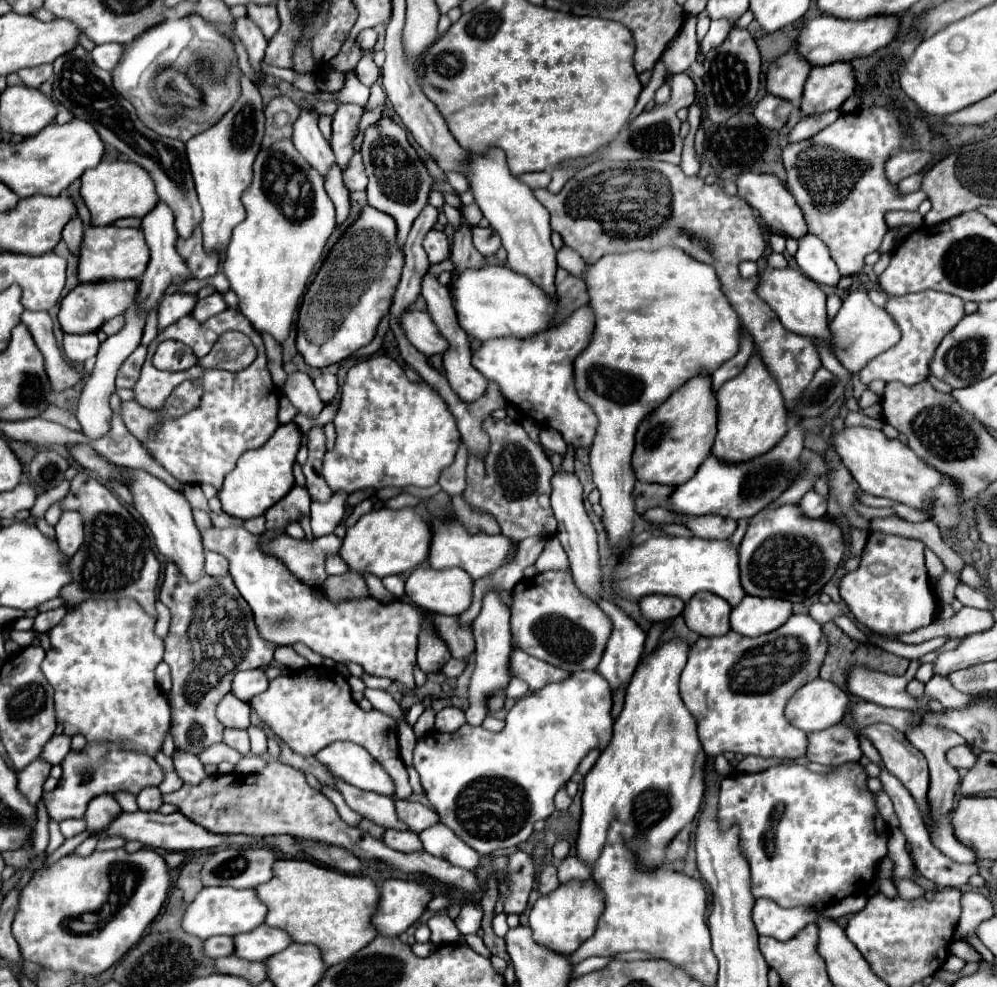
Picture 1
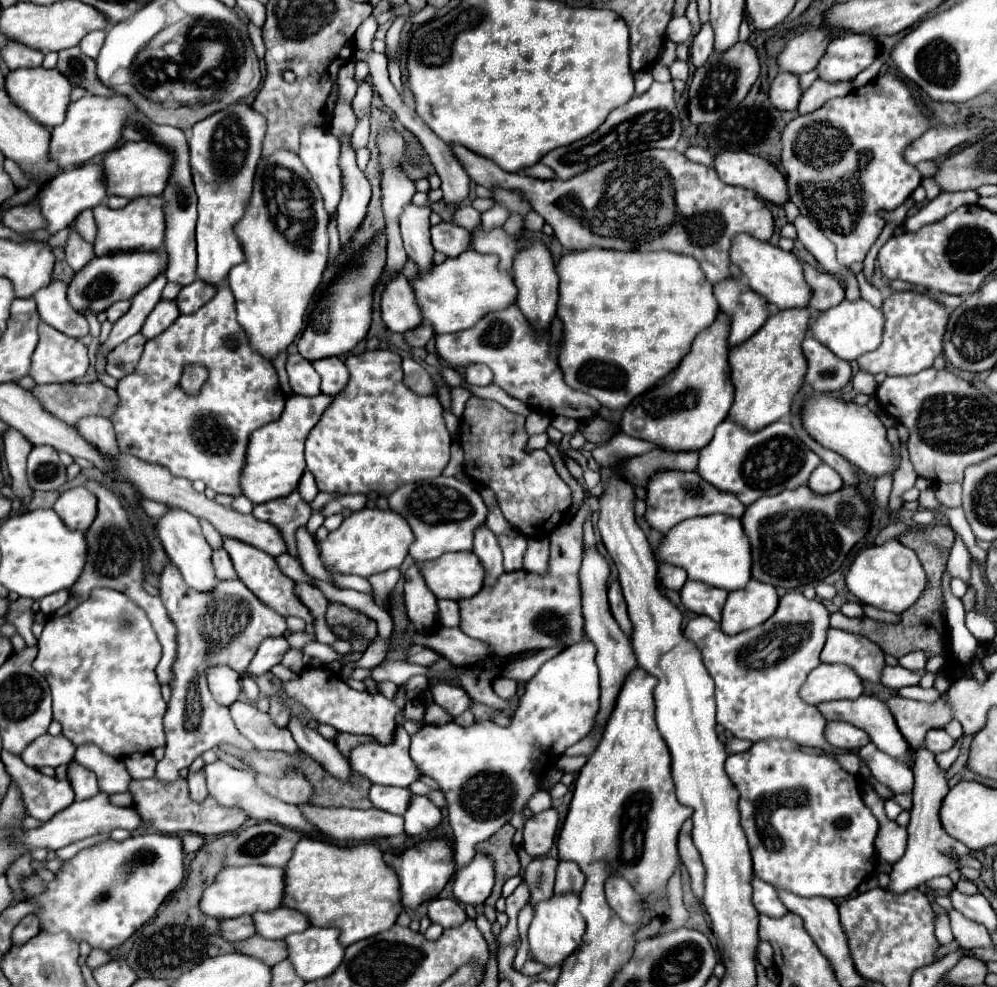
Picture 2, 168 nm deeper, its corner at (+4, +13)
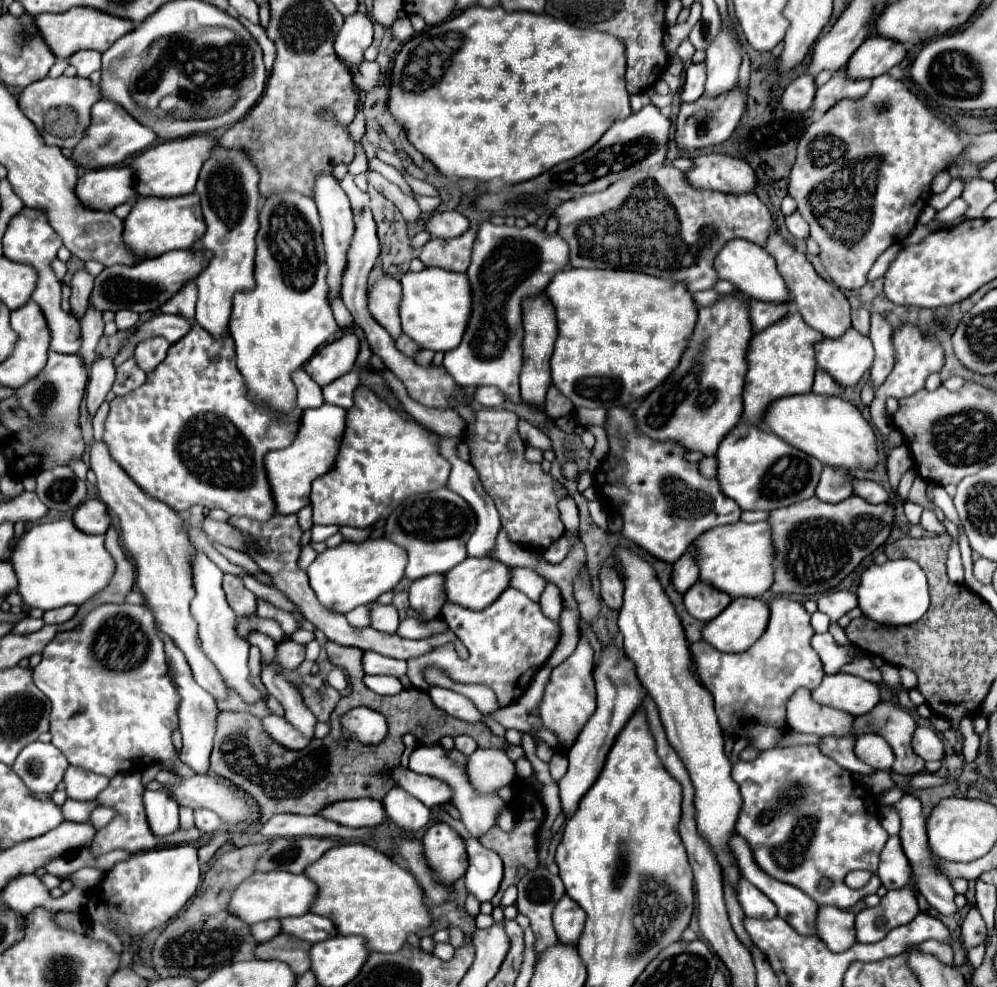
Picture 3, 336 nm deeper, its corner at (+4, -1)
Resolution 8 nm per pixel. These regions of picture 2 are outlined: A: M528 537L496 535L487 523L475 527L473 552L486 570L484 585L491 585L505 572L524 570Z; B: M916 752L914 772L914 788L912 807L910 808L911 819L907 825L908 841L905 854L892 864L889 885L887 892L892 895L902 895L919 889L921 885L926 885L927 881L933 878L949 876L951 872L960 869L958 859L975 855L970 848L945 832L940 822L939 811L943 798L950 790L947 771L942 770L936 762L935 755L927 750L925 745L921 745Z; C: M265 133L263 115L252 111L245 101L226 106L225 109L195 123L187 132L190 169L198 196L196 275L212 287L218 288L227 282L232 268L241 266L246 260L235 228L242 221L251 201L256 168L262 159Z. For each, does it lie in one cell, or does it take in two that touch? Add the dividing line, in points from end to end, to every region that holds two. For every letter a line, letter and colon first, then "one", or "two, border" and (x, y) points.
A: two, border (498, 535), (497, 540), (502, 553), (502, 568), (505, 571)
B: one
C: one

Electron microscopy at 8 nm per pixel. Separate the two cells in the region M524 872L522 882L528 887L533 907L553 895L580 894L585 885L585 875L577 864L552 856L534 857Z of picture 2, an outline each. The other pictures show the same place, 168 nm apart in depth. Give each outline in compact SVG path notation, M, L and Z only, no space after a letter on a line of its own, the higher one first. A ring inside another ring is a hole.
M544 855L534 857L525 868L522 882L528 887L531 906L544 903L544 900L553 897L556 868L559 862L560 859Z
M560 860L556 868L554 895L580 894L584 885L585 875L579 866L573 862Z

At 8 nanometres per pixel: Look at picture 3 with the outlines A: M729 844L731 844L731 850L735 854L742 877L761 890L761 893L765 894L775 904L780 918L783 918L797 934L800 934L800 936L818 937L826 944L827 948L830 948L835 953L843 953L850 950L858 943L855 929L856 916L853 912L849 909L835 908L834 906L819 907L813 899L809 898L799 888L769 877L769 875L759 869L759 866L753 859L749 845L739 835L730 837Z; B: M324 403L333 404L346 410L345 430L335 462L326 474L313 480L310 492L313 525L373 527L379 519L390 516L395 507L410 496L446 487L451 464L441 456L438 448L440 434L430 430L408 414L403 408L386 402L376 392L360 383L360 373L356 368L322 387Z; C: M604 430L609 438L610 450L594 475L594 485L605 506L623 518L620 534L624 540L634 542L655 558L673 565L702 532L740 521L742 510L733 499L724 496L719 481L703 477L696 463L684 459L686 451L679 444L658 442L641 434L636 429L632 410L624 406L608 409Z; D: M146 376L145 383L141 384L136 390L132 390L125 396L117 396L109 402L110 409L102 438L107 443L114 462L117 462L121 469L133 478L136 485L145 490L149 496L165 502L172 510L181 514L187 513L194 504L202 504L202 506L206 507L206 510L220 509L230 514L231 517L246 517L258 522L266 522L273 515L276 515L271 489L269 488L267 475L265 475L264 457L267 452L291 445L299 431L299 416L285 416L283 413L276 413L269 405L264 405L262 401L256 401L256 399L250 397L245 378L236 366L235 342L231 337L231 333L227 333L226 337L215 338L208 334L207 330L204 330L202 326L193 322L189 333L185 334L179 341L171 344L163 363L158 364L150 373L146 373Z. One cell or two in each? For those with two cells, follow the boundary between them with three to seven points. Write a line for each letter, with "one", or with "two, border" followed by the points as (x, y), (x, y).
A: two, border (819, 907), (815, 918), (815, 932), (818, 936)
B: two, border (360, 383), (353, 390), (353, 405), (346, 411)
C: one
D: one

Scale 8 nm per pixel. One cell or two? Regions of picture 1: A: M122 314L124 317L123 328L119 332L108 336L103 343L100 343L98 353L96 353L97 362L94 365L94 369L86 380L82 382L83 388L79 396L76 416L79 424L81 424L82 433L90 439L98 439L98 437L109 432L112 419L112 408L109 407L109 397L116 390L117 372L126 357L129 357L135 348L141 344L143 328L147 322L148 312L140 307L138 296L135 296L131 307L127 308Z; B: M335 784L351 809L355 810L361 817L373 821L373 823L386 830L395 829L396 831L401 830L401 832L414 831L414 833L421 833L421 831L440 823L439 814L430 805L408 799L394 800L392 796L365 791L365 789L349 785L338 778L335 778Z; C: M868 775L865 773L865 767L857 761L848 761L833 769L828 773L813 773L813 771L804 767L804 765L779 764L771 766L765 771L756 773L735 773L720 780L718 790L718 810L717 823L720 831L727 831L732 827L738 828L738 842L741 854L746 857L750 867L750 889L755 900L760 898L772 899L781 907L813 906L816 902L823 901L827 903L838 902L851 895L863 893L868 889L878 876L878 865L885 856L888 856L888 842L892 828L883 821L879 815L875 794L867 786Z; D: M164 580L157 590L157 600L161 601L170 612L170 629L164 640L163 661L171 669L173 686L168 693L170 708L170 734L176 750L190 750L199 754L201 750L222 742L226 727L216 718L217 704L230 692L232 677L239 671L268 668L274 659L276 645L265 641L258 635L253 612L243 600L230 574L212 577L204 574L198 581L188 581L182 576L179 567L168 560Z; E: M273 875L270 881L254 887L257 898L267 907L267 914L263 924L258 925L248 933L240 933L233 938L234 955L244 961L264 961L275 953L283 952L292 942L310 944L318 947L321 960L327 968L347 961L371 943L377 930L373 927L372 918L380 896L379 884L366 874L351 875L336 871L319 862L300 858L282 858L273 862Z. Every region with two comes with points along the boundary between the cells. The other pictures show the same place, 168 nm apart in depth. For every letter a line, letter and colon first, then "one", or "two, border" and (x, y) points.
A: one
B: two, border (394, 800), (397, 815), (410, 830)
C: one
D: one
E: two, border (264, 923), (282, 929), (288, 935), (291, 942)

